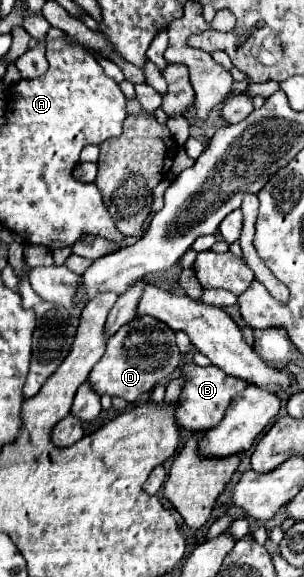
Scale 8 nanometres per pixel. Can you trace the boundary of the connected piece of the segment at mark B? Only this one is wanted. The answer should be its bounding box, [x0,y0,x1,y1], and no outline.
[177,362,245,430]

